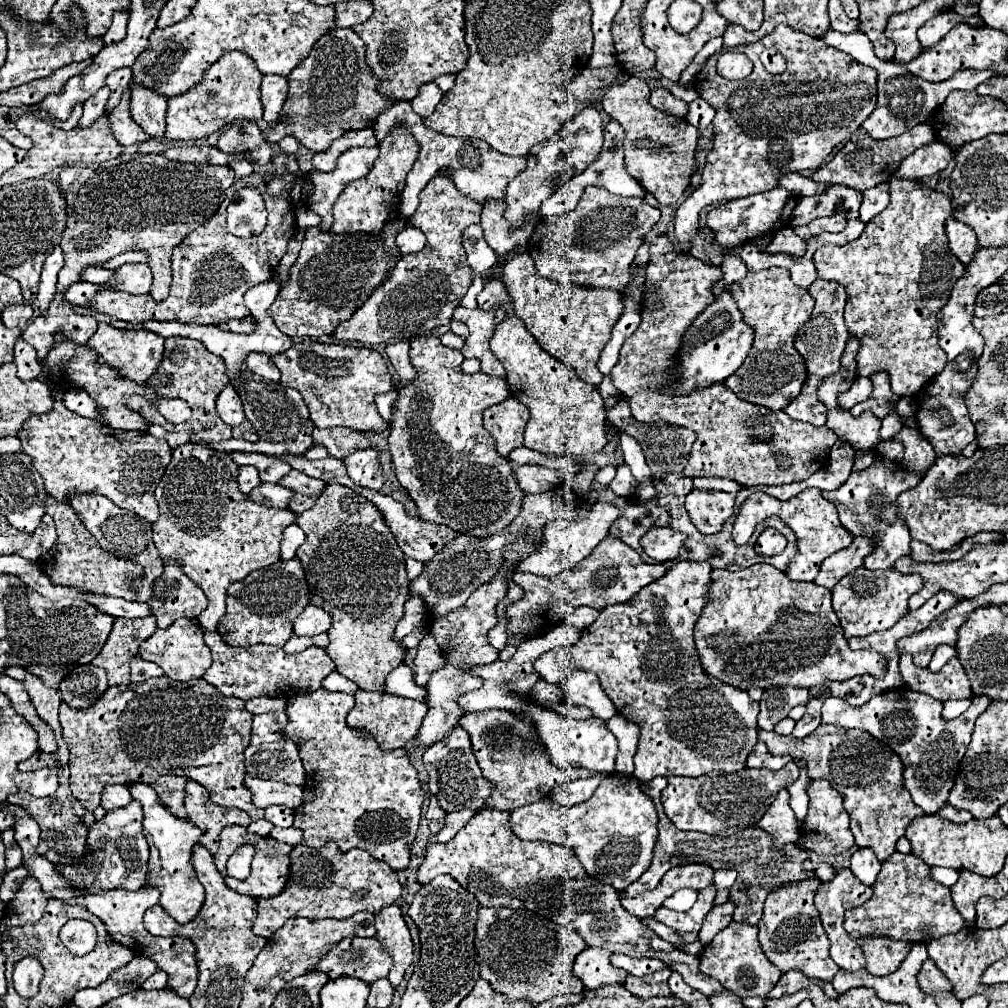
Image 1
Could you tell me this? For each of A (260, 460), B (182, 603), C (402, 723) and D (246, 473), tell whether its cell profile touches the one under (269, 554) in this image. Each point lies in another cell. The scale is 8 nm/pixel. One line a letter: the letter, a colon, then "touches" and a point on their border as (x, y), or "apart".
A: touches (233, 459)
B: touches (192, 580)
C: apart
D: touches (238, 483)

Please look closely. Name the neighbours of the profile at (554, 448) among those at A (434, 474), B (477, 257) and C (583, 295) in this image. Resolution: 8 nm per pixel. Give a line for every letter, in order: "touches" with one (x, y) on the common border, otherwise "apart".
A: touches (508, 387)
B: touches (480, 292)
C: touches (538, 342)

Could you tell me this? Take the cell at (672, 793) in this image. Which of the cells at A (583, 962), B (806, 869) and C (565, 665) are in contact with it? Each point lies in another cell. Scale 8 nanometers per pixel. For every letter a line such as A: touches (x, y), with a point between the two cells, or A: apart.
A: apart
B: touches (693, 830)
C: touches (706, 773)

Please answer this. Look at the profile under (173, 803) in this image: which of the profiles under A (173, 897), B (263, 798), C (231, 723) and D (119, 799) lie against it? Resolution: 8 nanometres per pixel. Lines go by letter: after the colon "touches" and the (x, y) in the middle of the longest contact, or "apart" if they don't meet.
A: touches (164, 803)
B: apart
C: touches (170, 774)
D: apart

